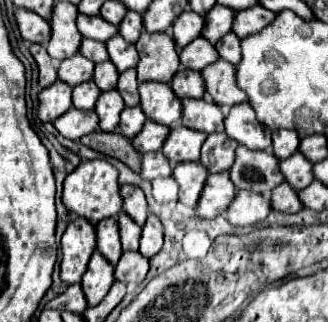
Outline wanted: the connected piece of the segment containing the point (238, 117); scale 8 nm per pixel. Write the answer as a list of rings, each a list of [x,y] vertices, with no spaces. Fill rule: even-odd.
[[[237,103],[225,117],[225,133],[249,149],[271,149],[271,129],[255,119],[251,105]]]

